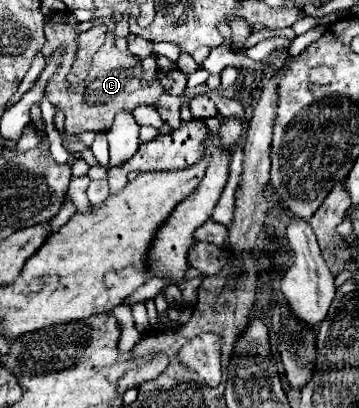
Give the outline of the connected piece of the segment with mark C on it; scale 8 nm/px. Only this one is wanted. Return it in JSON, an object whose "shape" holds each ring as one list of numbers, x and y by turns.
{"shape":[[107,36,103,48,95,54,95,60,91,64,89,76,81,84,69,84,65,80,69,64,61,64,63,68,57,68,53,78,47,84,47,96,49,100,65,112,65,132,67,134,81,134,87,130,95,132,107,132,107,128,113,122,113,116,125,108,133,110,139,104,155,104,157,98,163,94,163,88,153,82,151,86,139,86,141,76,141,64,139,58,135,58,129,52,121,52,115,48,115,42,111,36]]}

